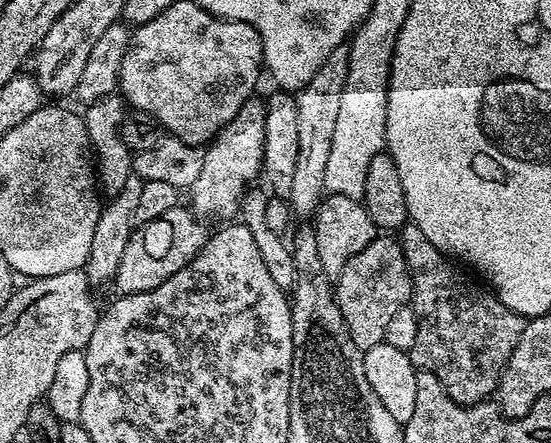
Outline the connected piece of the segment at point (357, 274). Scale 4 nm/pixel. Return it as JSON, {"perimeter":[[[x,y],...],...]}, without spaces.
{"perimeter":[[[378,236],[373,238],[371,244],[355,252],[335,279],[335,293],[347,332],[357,347],[364,352],[384,342],[391,316],[406,309],[413,297],[413,276],[400,241],[393,236]]]}

